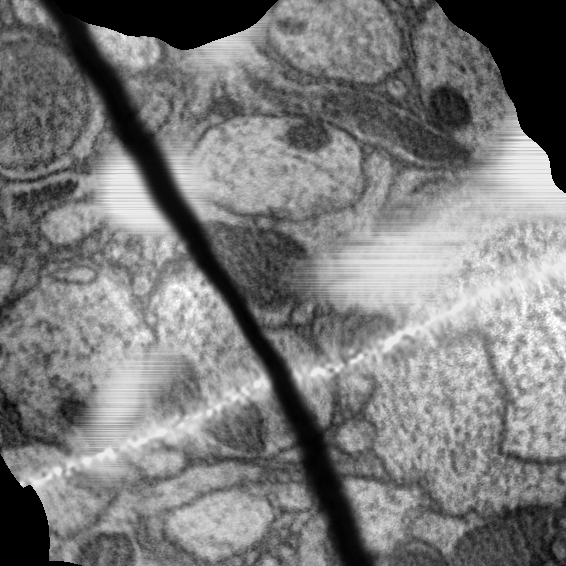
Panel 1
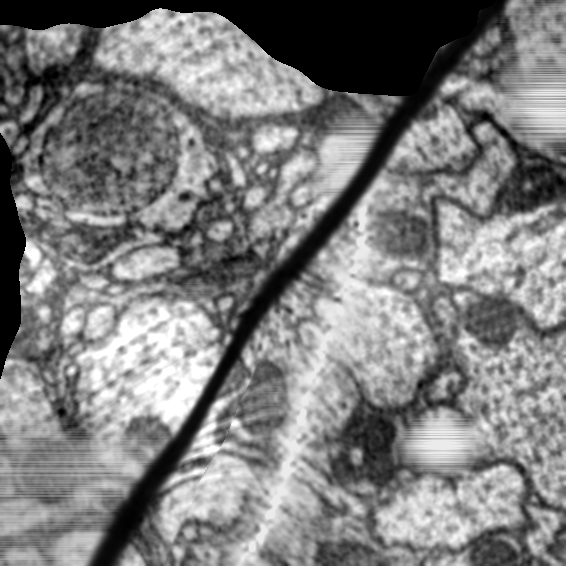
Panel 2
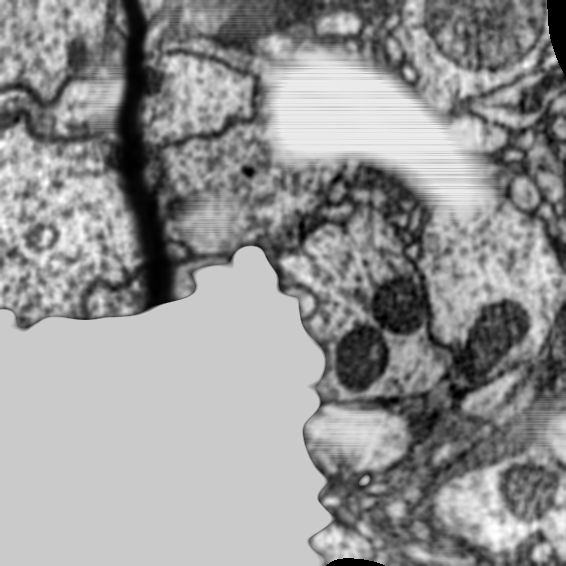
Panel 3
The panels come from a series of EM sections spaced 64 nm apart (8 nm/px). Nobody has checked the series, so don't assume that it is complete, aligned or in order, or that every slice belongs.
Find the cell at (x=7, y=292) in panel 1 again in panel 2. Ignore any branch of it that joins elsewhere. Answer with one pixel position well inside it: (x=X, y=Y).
(x=72, y=323)

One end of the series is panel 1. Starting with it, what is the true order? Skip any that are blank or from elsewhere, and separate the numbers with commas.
1, 2, 3

